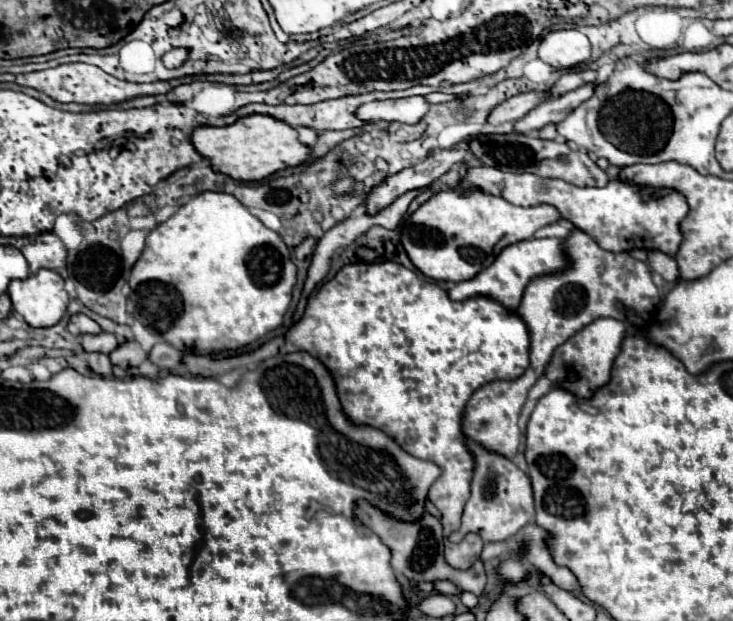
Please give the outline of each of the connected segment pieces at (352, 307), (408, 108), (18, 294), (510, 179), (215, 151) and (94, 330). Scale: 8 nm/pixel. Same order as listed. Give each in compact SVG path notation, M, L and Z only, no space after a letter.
M355 262L355 264L347 264L343 266L337 276L333 280L329 280L327 284L321 286L321 290L307 302L307 308L305 308L305 314L303 318L293 324L287 332L285 332L285 346L281 350L283 354L289 354L289 352L307 352L311 354L313 358L319 358L323 362L323 366L331 372L333 380L335 380L335 386L337 386L337 396L341 400L341 406L343 406L343 412L345 416L357 424L357 426L373 426L381 432L385 432L387 436L391 436L405 452L409 452L411 456L439 456L439 466L443 468L441 476L433 482L433 486L429 488L429 500L435 504L435 508L441 512L441 524L443 524L443 542L445 542L445 560L447 564L451 564L453 568L471 568L471 564L479 558L481 554L481 548L483 548L483 540L477 536L477 534L467 534L461 542L451 542L449 536L453 532L459 530L461 526L461 512L463 512L463 506L469 498L469 484L471 484L471 478L473 478L473 468L475 468L475 458L473 454L469 452L467 444L465 444L465 434L463 434L463 412L465 412L465 404L467 400L471 398L471 394L487 384L487 382L493 382L493 380L515 380L519 378L525 368L529 366L529 330L527 330L527 324L517 316L517 312L513 314L511 310L503 308L503 304L499 304L497 300L493 298L487 298L487 296L473 296L473 298L467 298L463 302L453 302L449 300L447 292L443 288L439 288L435 282L429 282L427 278L419 276L417 272L413 270L407 270L405 266L397 264L397 262L379 262L379 264L367 264L367 262Z
M413 96L413 98L403 98L403 100L381 100L381 102L369 102L369 104L361 104L355 110L355 116L359 116L359 120L363 122L379 122L379 120L387 120L387 122L403 122L403 124L417 124L425 112L427 112L429 104L425 102L423 96Z
M39 270L27 280L13 280L9 284L9 296L13 310L33 328L55 326L69 304L63 278L53 270Z
M469 168L463 186L481 188L489 194L501 196L517 206L535 206L551 204L559 214L575 224L581 232L589 234L603 250L609 252L631 252L633 248L659 250L663 254L675 256L679 244L683 242L681 220L687 218L689 206L685 196L679 190L659 188L655 196L643 196L641 184L621 180L619 176L609 180L607 186L573 186L557 178L539 178L535 174L509 174L499 168Z
M261 114L239 118L235 124L223 128L199 126L191 134L191 144L203 158L211 162L211 168L215 172L227 174L233 180L241 180L241 182L263 180L275 174L277 170L305 162L309 156L309 148L297 140L295 128Z
M73 314L67 324L67 330L71 334L99 334L101 332L101 328L85 314Z

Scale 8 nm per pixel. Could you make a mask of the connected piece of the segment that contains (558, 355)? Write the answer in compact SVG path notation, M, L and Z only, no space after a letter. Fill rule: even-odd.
M599 318L595 322L591 322L587 328L583 328L581 332L577 332L575 336L571 336L571 340L567 340L565 344L561 344L555 354L553 360L547 366L547 378L553 384L563 386L565 390L573 392L579 398L589 398L597 388L601 388L603 384L607 384L609 380L609 372L611 372L611 364L615 360L615 356L619 354L619 346L621 346L621 338L623 338L623 326L619 328L615 318ZM567 368L575 368L579 372L579 380L577 382L567 382Z

